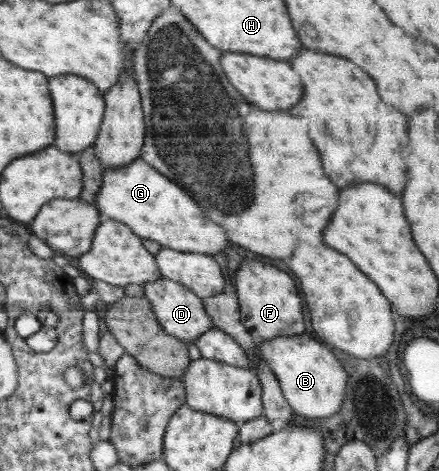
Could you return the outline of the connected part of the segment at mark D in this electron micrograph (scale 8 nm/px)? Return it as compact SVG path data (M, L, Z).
M162 277L158 281L151 281L142 286L145 291L144 297L152 303L161 327L169 335L190 344L195 343L201 334L214 327L212 318L204 307L204 300L184 284Z

